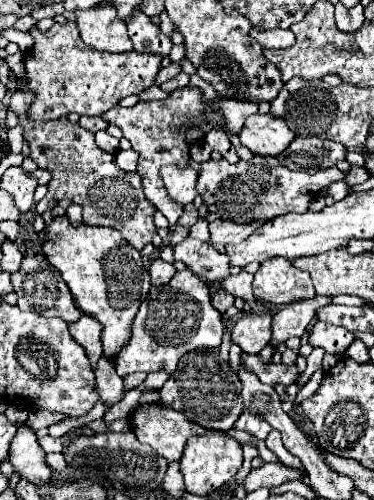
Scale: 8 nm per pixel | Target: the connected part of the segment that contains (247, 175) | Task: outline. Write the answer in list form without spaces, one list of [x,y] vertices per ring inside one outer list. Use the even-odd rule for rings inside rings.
[[[255,155],[251,161],[239,161],[237,165],[221,161],[201,163],[201,173],[197,179],[197,191],[203,197],[203,203],[219,215],[219,219],[233,223],[249,221],[267,221],[283,213],[305,213],[309,203],[333,181],[341,181],[345,175],[337,167],[321,169],[315,175],[289,171],[277,161],[277,157]]]

